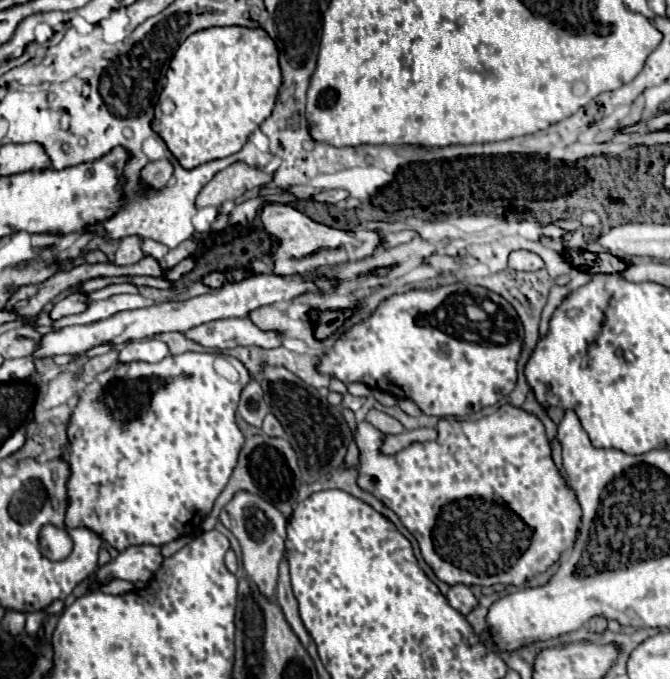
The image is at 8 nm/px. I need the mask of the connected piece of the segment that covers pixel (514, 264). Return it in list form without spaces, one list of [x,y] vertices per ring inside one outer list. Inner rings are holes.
[[[514,250],[508,256],[508,260],[510,260],[512,270],[528,270],[530,272],[530,270],[544,268],[542,258],[538,254],[534,254],[534,252],[528,252],[528,250]]]

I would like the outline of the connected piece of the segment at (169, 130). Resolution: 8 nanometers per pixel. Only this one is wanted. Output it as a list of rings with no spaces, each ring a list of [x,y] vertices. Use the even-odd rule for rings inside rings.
[[[220,26],[198,30],[190,34],[176,50],[166,72],[166,80],[168,82],[160,96],[174,102],[174,112],[158,114],[152,122],[152,130],[160,134],[168,150],[178,158],[184,168],[196,168],[204,162],[236,154],[246,144],[248,136],[272,114],[278,88],[282,84],[278,48],[262,28]]]

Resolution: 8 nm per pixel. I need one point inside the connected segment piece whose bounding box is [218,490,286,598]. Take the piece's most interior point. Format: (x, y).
(260, 528)

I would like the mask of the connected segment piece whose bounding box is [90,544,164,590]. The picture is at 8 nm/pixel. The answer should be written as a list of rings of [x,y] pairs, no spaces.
[[[132,546],[118,554],[116,560],[110,564],[98,568],[96,580],[90,586],[90,590],[98,590],[100,582],[108,582],[112,578],[122,578],[128,582],[148,582],[152,578],[152,572],[160,568],[164,556],[160,552],[160,546]]]

